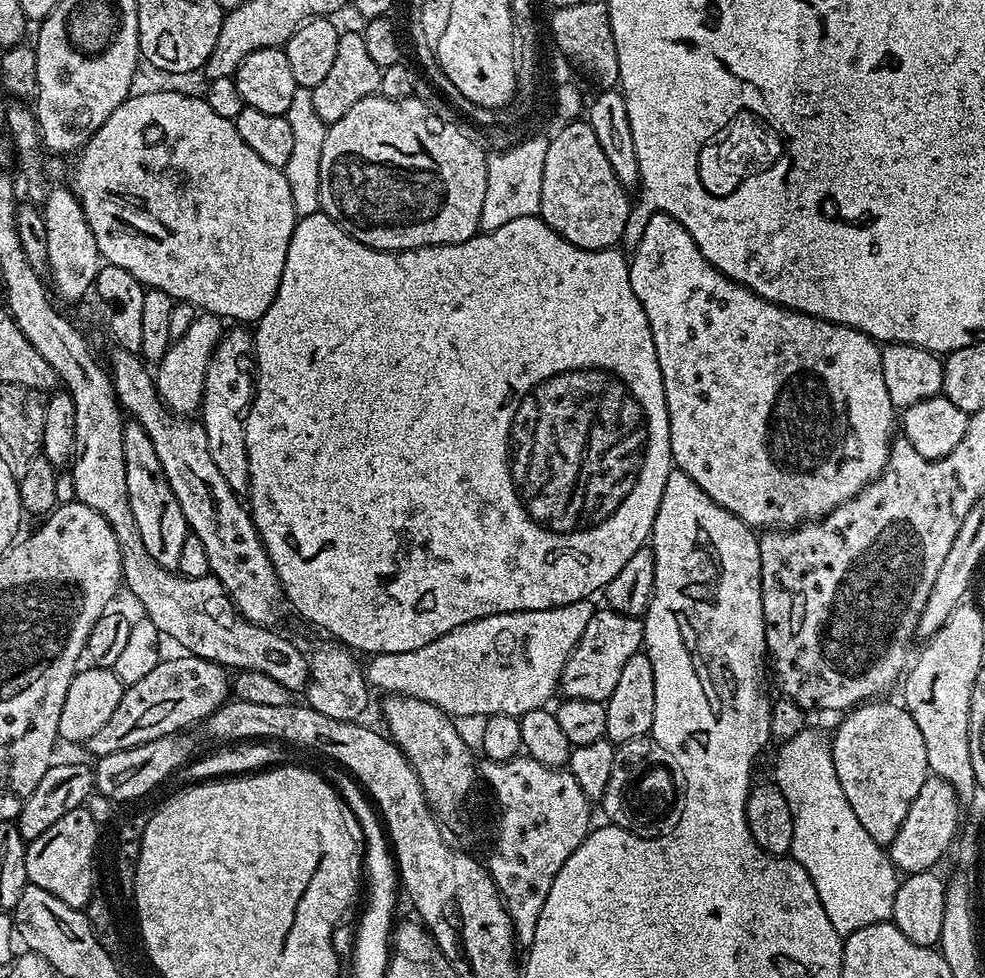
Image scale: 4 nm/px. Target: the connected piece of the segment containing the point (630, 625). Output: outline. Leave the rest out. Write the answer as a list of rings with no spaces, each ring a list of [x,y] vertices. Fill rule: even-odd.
[[[607,606],[601,607],[590,618],[586,630],[582,630],[582,638],[576,643],[576,648],[570,654],[560,675],[559,691],[564,692],[565,697],[606,702],[610,694],[614,694],[614,686],[618,686],[622,666],[626,666],[626,661],[634,653],[641,651],[644,638],[643,619],[614,612]]]

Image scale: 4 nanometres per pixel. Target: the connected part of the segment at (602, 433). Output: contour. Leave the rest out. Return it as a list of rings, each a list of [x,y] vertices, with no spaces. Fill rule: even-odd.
[[[318,211],[309,216],[299,217],[296,229],[286,250],[286,266],[282,270],[282,282],[276,291],[274,302],[262,314],[262,318],[254,324],[254,395],[244,418],[244,437],[246,438],[246,454],[248,455],[248,491],[247,503],[250,505],[252,524],[260,536],[261,543],[268,555],[276,576],[280,580],[280,590],[285,601],[292,603],[292,608],[304,620],[309,620],[316,628],[329,632],[333,641],[339,642],[349,650],[357,653],[368,652],[413,652],[446,634],[450,628],[457,628],[471,620],[481,620],[499,612],[533,612],[566,606],[570,602],[578,602],[595,597],[626,561],[633,556],[634,550],[645,547],[652,534],[652,523],[658,514],[658,502],[662,502],[662,490],[666,490],[666,478],[673,467],[670,450],[670,418],[666,406],[666,394],[662,386],[662,370],[658,366],[658,354],[654,350],[654,338],[650,330],[650,322],[646,318],[646,310],[638,302],[634,290],[630,286],[630,263],[627,255],[620,253],[619,247],[602,250],[586,250],[574,246],[566,238],[562,238],[545,220],[539,216],[514,218],[514,222],[506,222],[498,230],[487,234],[477,234],[466,242],[457,244],[432,244],[428,248],[407,248],[405,252],[381,252],[379,248],[367,248],[348,232],[344,232],[324,212]],[[512,452],[520,452],[512,460]],[[516,472],[574,472],[568,496],[564,506],[558,510],[554,518],[540,518],[530,504],[530,496],[524,490],[524,482],[516,478]]]

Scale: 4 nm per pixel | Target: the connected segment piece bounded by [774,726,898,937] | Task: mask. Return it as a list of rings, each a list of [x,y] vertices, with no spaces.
[[[805,726],[798,734],[794,734],[794,738],[783,741],[779,748],[774,783],[782,790],[794,822],[790,856],[803,866],[806,874],[810,874],[810,882],[814,882],[814,890],[818,890],[818,898],[822,902],[822,910],[826,910],[826,918],[830,918],[834,930],[838,930],[838,934],[843,937],[849,936],[854,930],[862,930],[862,926],[891,921],[898,870],[892,865],[887,851],[878,842],[874,842],[870,834],[866,834],[866,829],[862,827],[862,822],[858,822],[850,802],[846,802],[846,794],[842,794],[842,782],[838,782],[832,749],[826,736],[815,732],[812,726]]]

